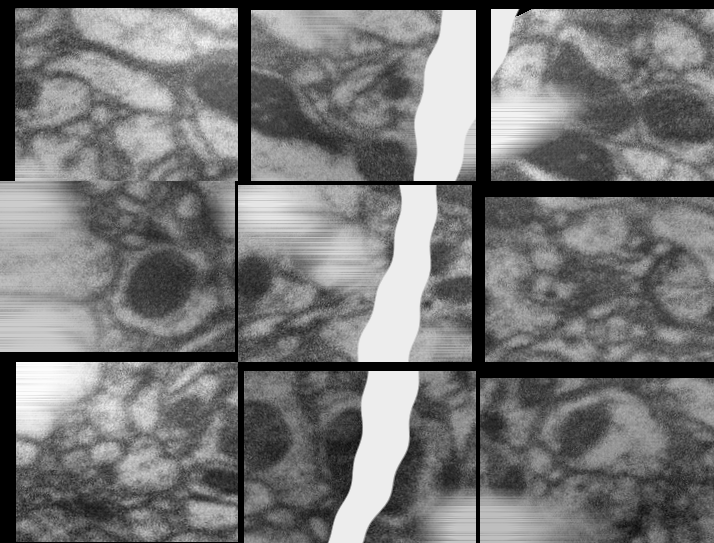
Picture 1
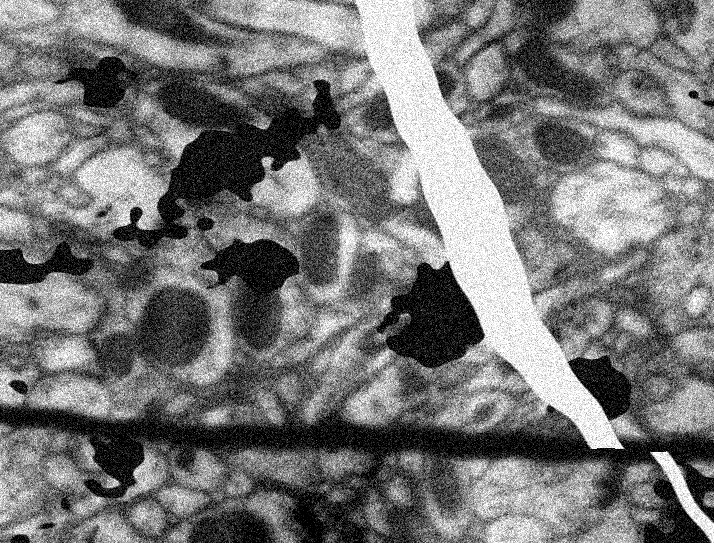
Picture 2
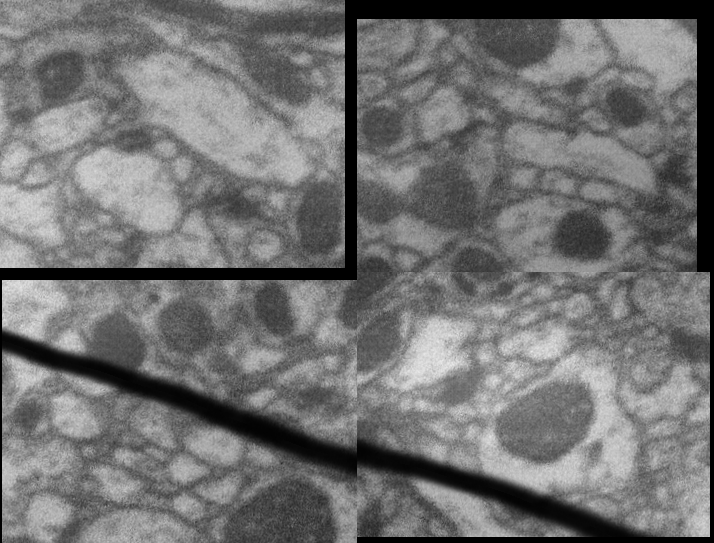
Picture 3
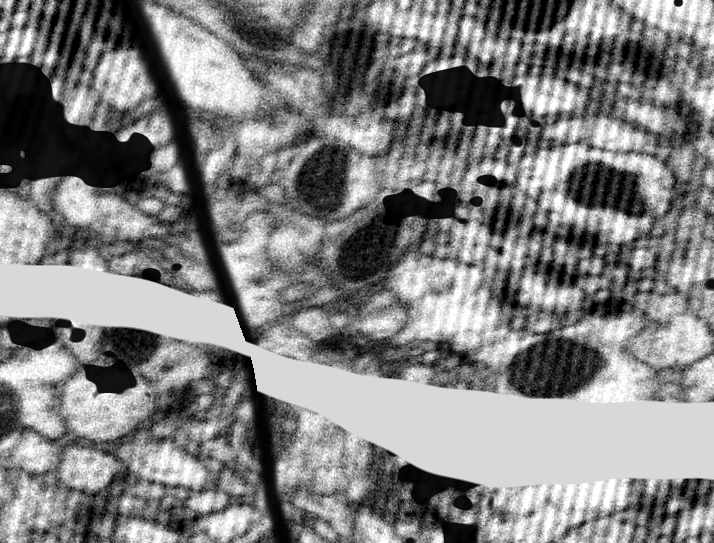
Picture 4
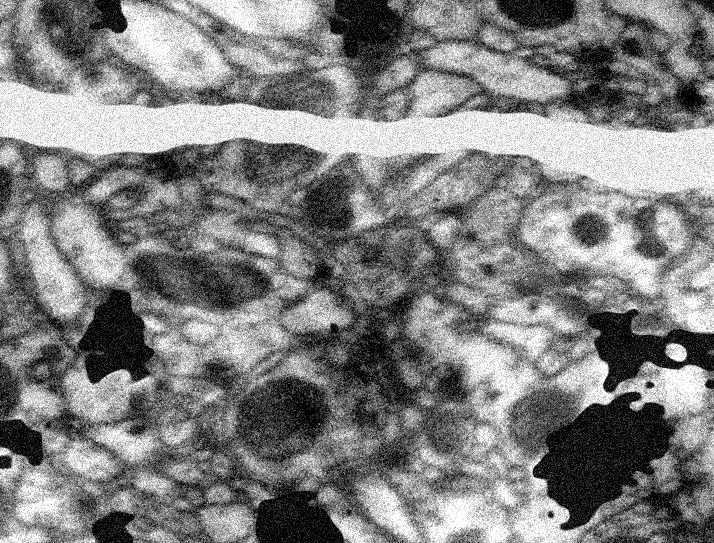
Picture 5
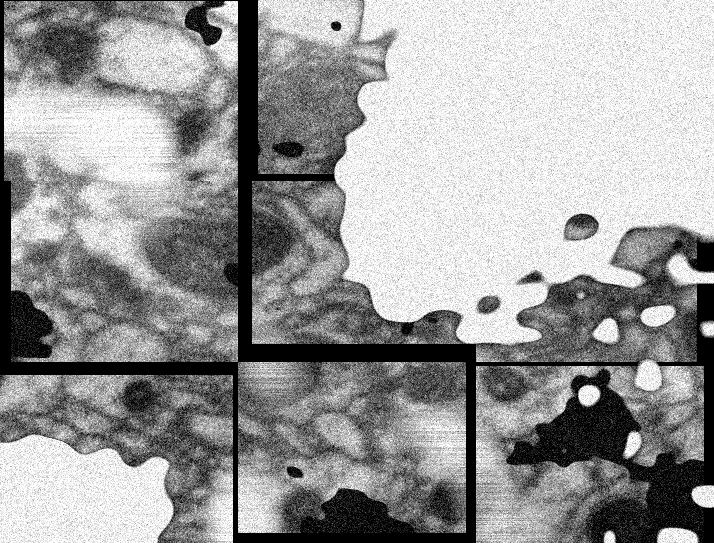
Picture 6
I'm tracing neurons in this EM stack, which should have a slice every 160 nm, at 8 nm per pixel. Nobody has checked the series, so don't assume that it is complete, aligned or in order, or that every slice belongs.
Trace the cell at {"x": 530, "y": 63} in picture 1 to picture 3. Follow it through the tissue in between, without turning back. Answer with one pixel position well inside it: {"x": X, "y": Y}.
{"x": 446, "y": 111}

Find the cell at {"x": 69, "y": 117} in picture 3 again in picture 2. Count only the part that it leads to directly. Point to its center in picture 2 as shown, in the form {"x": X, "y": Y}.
{"x": 41, "y": 139}

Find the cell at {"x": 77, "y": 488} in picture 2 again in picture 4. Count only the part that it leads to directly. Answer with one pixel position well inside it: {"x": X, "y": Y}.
{"x": 137, "y": 531}

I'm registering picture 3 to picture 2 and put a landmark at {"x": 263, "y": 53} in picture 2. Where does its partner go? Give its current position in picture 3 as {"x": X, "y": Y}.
{"x": 279, "y": 39}

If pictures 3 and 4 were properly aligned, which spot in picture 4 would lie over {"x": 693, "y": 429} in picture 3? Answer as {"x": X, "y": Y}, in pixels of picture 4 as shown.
{"x": 708, "y": 377}

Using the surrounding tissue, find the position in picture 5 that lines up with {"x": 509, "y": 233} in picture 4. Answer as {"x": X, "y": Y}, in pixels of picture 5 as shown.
{"x": 512, "y": 273}

